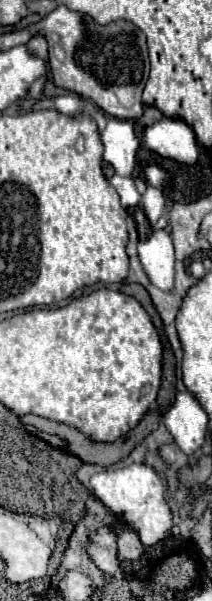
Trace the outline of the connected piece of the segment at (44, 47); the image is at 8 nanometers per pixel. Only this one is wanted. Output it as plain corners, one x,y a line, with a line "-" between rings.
34,36
26,46
28,46
30,54
34,54
36,58
42,58
46,62
46,58
48,58
48,44
46,44
46,40
42,36

